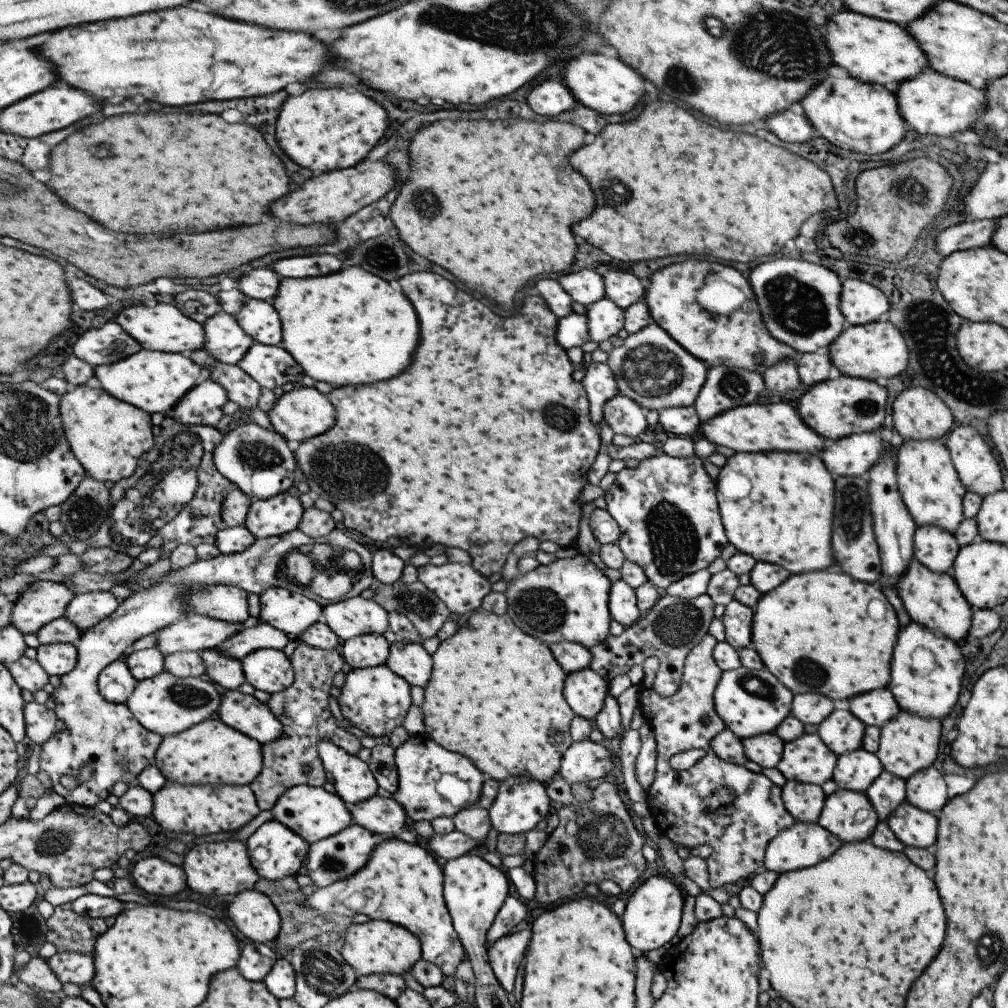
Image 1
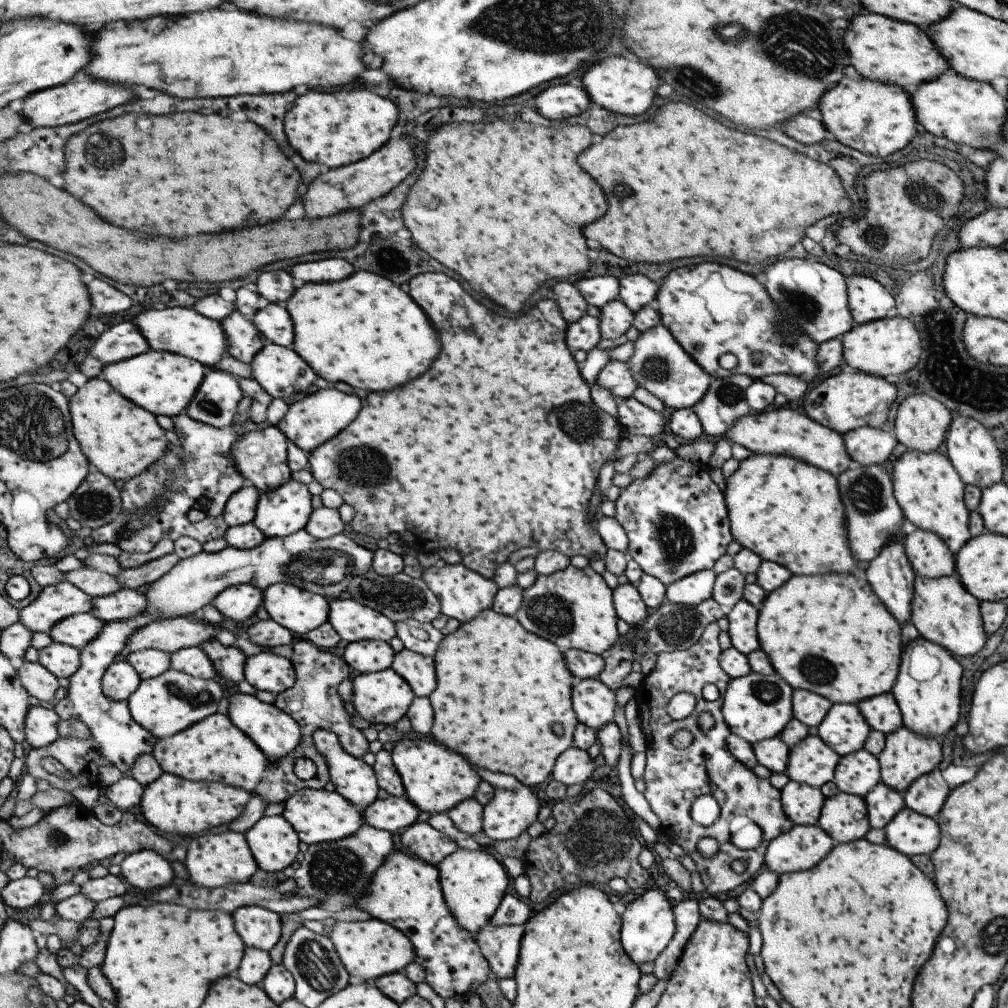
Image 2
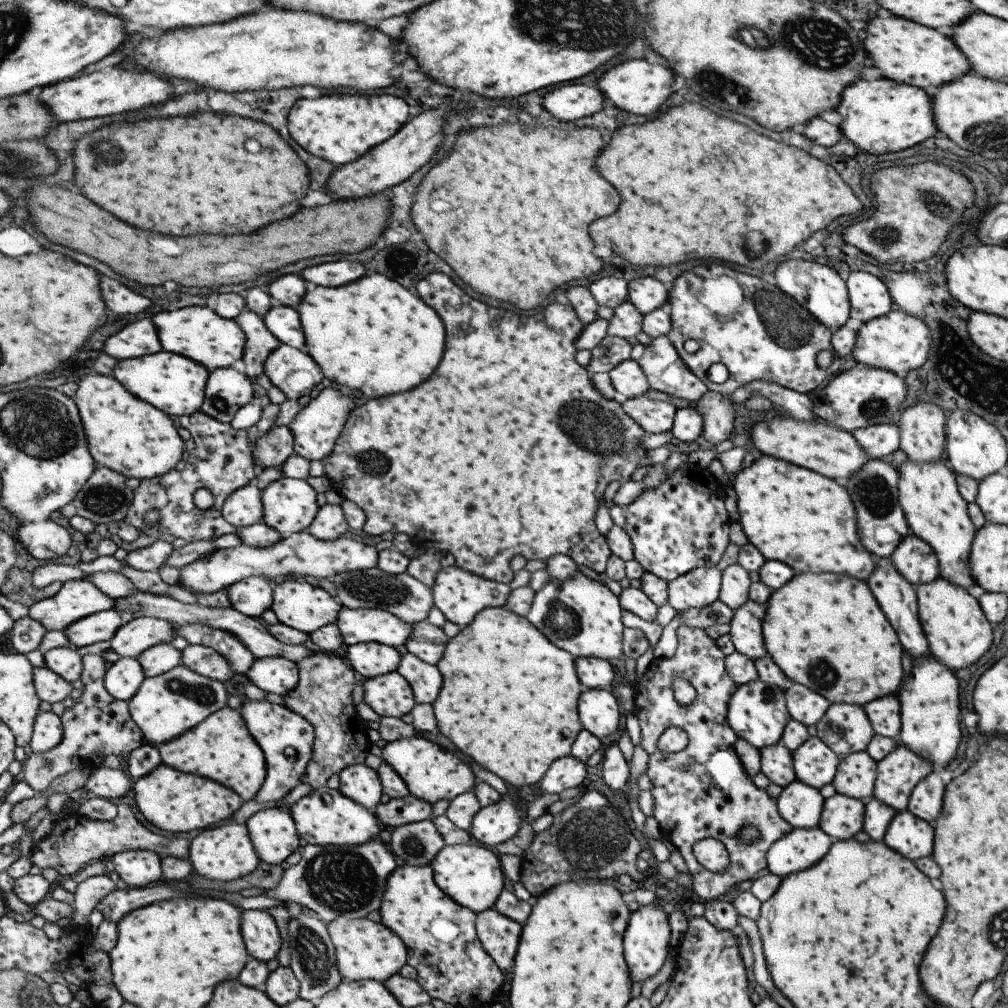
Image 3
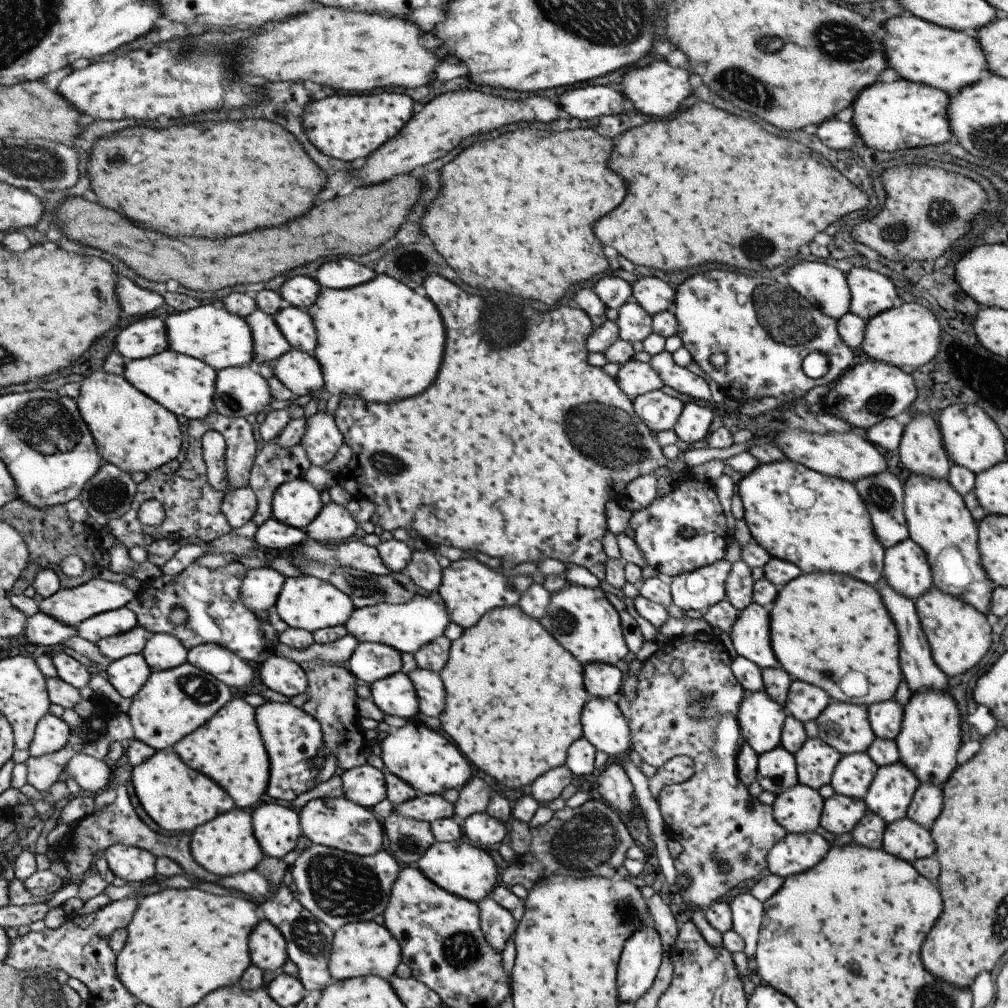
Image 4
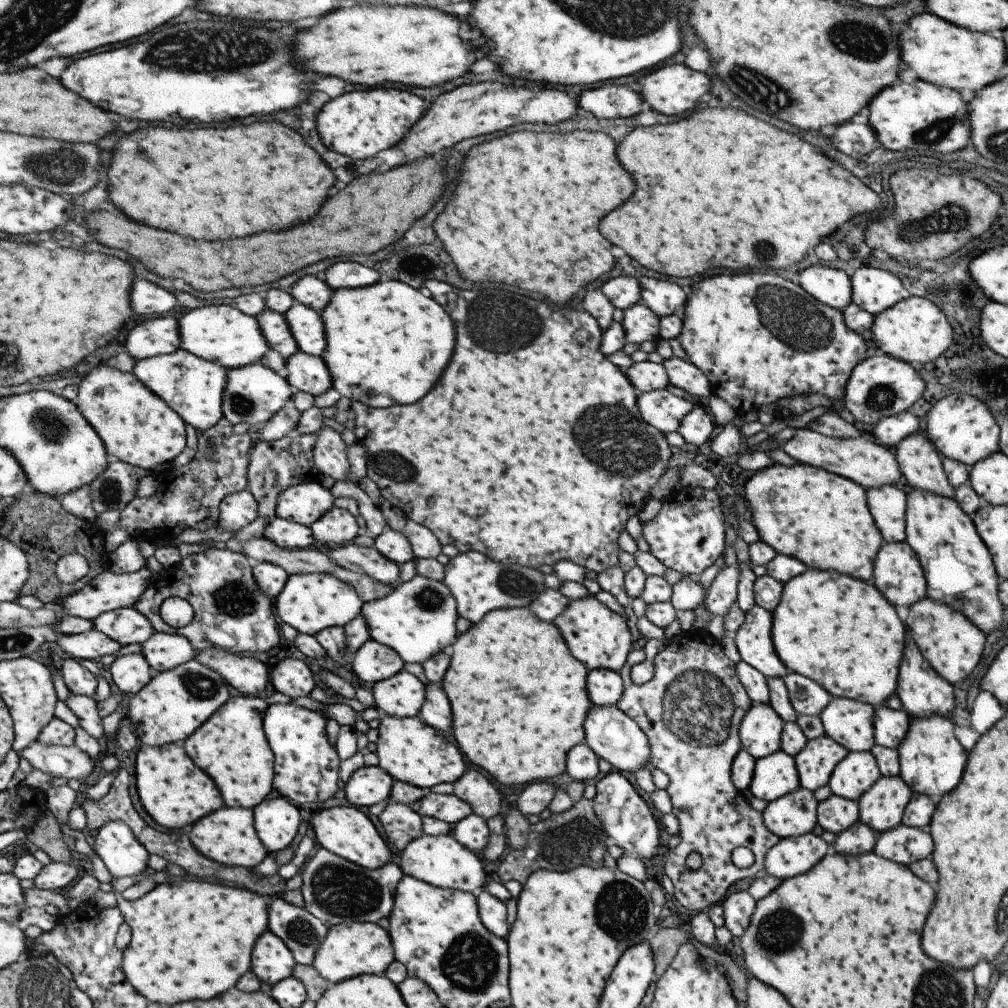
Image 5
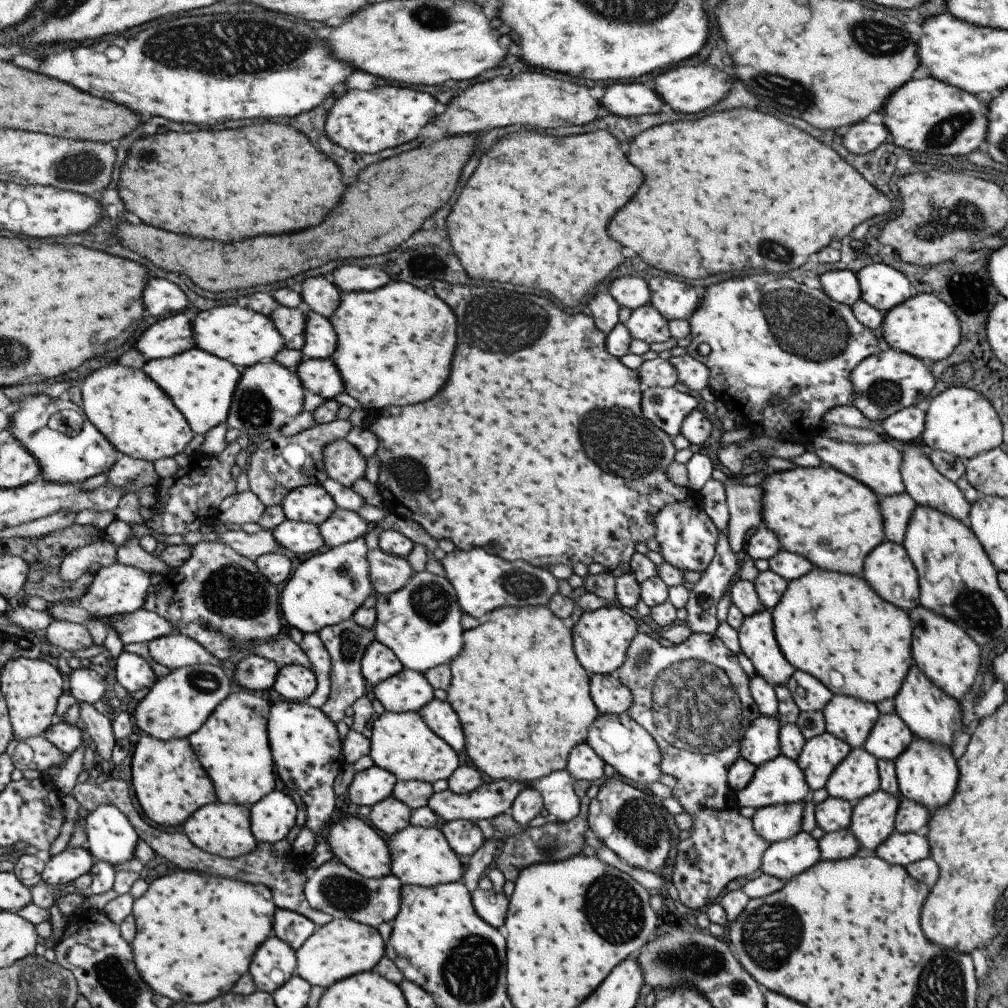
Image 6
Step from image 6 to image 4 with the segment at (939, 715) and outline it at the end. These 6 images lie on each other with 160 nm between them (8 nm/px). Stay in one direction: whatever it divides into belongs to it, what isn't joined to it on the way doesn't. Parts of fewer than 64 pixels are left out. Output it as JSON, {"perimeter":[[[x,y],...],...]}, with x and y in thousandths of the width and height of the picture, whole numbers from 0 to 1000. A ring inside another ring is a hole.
{"perimeter":[[[877,571],[871,575],[867,583],[874,592],[875,598],[878,600],[878,603],[888,620],[888,625],[891,629],[891,656],[893,659],[893,666],[895,667],[895,674],[900,678],[902,685],[905,688],[908,686],[920,684],[926,686],[929,686],[930,684],[933,686],[938,685],[939,672],[926,657],[923,641],[921,640],[909,610],[907,596],[888,587],[887,583],[881,581]]]}

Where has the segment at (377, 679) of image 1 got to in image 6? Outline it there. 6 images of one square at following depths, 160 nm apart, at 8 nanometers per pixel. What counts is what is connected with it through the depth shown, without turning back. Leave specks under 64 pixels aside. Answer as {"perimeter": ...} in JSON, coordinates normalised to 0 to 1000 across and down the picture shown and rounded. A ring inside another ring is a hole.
{"perimeter":[[[399,664],[394,670],[366,683],[366,690],[376,694],[381,704],[389,707],[416,707],[431,692],[421,669],[408,664]]]}

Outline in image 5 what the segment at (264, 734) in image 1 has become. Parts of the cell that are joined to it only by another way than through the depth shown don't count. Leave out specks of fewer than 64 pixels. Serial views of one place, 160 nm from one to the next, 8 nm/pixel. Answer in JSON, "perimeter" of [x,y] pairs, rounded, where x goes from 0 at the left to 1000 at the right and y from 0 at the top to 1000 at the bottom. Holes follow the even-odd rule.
{"perimeter":[[[273,697],[262,713],[265,733],[273,746],[273,785],[293,798],[318,797],[330,793],[338,782],[336,748],[325,728],[325,714],[318,707],[290,697]]]}

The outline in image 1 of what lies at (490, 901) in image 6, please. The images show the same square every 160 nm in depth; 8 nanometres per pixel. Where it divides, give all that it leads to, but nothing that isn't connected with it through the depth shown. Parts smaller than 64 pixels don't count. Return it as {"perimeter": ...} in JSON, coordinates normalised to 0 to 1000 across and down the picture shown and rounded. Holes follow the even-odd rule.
{"perimeter":[[[525,921],[509,927],[503,926],[482,940],[485,958],[495,978],[503,986],[509,982],[509,971],[522,944],[523,937],[526,936],[527,928]]]}

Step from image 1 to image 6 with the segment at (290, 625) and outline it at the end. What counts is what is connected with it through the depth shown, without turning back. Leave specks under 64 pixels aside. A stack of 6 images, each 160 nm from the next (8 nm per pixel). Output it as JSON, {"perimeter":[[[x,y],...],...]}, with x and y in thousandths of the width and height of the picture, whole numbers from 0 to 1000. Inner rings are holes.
{"perimeter":[[[358,533],[294,560],[292,568],[281,581],[278,595],[287,621],[295,622],[302,628],[315,628],[322,622],[349,614],[370,589],[365,571],[365,552],[364,535]]]}

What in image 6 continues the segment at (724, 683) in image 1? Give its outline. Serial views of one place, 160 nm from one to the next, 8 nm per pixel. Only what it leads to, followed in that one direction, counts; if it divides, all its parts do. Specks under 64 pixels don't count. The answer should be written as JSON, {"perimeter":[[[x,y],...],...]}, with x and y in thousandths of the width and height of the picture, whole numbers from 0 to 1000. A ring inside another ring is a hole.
{"perimeter":[[[755,708],[743,716],[733,734],[735,752],[752,761],[773,749],[774,719],[769,711]]]}

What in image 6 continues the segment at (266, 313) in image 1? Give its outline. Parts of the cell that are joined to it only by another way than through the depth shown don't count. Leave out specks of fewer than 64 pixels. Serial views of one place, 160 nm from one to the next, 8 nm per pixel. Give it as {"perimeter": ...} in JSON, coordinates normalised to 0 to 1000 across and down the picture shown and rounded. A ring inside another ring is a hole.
{"perimeter":[[[301,299],[298,307],[304,312],[302,353],[307,356],[328,356],[335,344],[335,329],[327,314],[316,312]]]}

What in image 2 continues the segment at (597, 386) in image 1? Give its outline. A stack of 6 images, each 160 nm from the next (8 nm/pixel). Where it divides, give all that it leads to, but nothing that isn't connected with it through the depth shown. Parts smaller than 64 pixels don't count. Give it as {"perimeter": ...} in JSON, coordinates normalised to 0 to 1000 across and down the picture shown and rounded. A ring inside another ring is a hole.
{"perimeter":[[[602,358],[590,374],[589,380],[600,385],[608,395],[625,394],[633,384],[621,360],[614,358]]]}

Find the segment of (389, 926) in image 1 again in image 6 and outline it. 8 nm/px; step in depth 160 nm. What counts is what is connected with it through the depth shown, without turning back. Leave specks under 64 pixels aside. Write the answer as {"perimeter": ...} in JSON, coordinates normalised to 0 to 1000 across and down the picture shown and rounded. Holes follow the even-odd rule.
{"perimeter":[[[330,912],[330,915],[310,927],[295,945],[295,966],[310,978],[316,977],[325,981],[347,968],[370,962],[382,946],[382,938],[373,920],[348,912]]]}

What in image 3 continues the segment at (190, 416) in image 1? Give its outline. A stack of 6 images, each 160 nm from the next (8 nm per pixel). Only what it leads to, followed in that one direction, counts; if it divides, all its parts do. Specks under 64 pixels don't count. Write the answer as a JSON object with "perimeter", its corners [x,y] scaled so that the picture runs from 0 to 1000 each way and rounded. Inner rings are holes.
{"perimeter":[[[229,364],[210,368],[199,408],[220,420],[229,420],[239,404],[255,399],[251,377]]]}

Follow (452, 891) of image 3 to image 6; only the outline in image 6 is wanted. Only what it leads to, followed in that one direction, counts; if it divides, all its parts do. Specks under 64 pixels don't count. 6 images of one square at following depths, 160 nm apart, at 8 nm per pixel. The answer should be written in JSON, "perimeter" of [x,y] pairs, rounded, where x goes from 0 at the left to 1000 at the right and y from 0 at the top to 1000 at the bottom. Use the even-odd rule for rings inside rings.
{"perimeter":[[[406,817],[387,829],[386,838],[390,850],[390,866],[399,878],[429,880],[452,876],[460,866],[460,853],[445,841],[438,823],[431,819],[420,821]]]}

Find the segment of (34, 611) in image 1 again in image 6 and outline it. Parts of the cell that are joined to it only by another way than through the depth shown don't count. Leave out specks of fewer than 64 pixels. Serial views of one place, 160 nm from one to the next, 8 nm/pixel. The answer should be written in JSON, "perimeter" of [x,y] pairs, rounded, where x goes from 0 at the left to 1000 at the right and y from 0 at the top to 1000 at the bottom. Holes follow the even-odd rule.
{"perimeter":[[[114,559],[100,563],[94,575],[87,583],[86,589],[78,594],[78,599],[93,612],[108,614],[118,610],[129,610],[132,606],[142,604],[150,587],[150,568],[142,564]]]}

